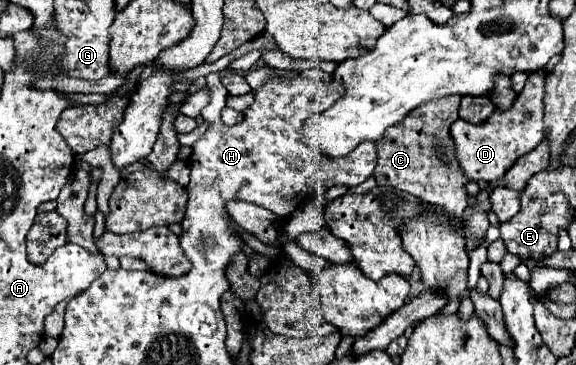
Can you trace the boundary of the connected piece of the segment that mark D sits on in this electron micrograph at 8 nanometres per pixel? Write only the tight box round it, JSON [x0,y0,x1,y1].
[451,70,545,182]

